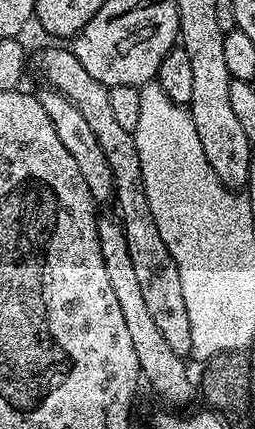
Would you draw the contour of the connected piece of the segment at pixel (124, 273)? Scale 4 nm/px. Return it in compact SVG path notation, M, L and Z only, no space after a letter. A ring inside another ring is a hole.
M102 216L97 223L100 248L103 252L103 261L106 266L107 277L111 280L111 289L118 298L119 309L130 332L131 341L134 342L135 355L139 357L141 374L144 380L155 389L167 402L173 405L183 405L195 395L195 385L187 373L186 360L179 356L171 345L164 340L163 335L156 328L155 321L144 304L143 292L140 291L139 280L136 278L135 268L132 266L131 255L127 248L126 233L120 220L114 216Z

